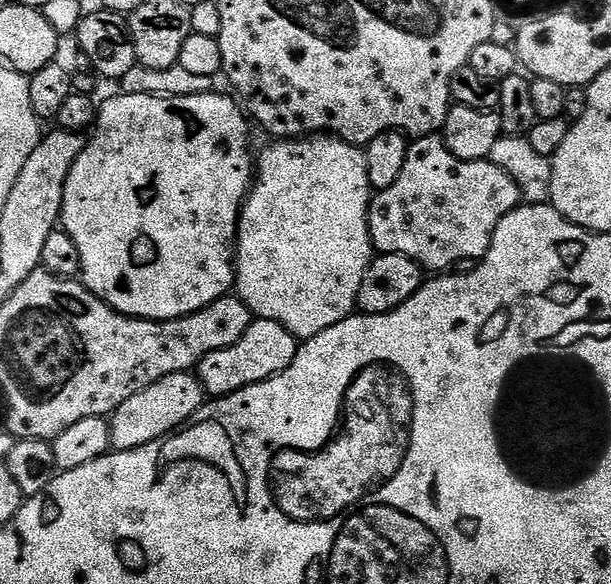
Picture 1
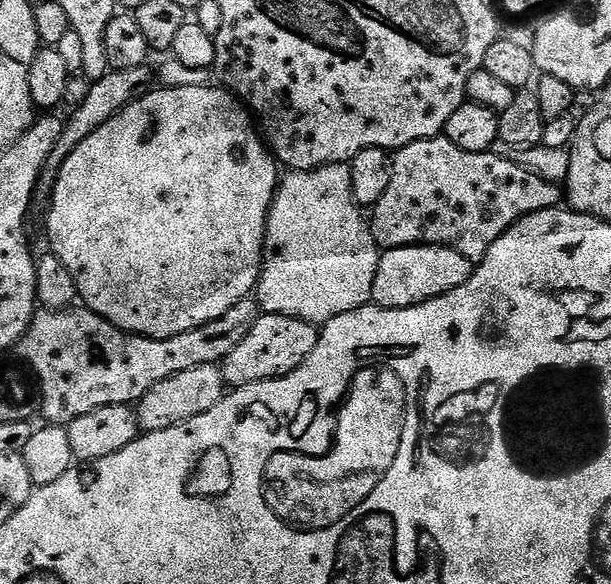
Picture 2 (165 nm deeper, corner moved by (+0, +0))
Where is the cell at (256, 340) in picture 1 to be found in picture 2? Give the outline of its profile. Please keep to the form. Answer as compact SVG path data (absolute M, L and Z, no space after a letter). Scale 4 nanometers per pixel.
M262 314L258 322L254 322L254 330L226 354L219 365L224 375L225 385L229 389L239 390L242 386L251 384L263 384L277 380L279 376L285 376L294 371L314 350L320 333L317 325L299 320L293 316L279 316L278 314Z

